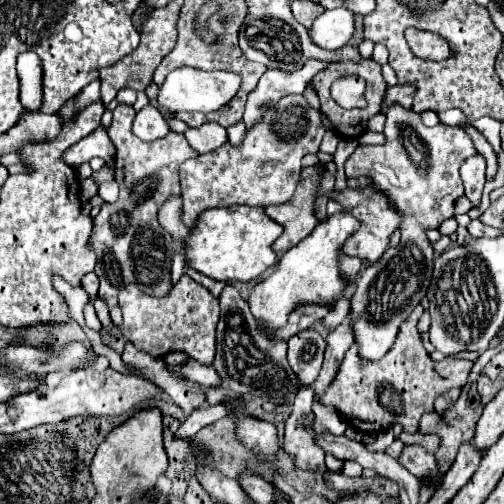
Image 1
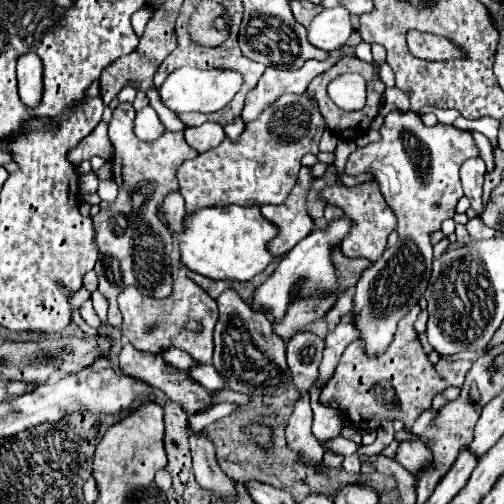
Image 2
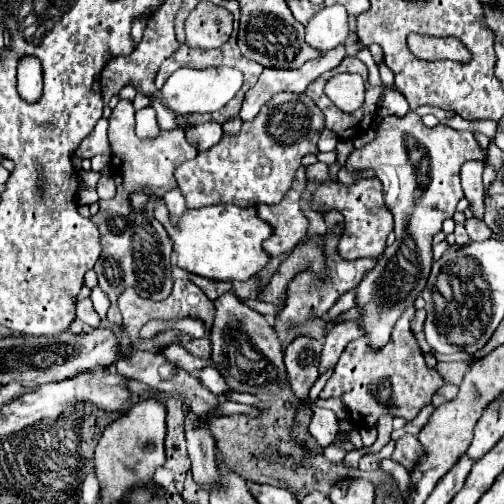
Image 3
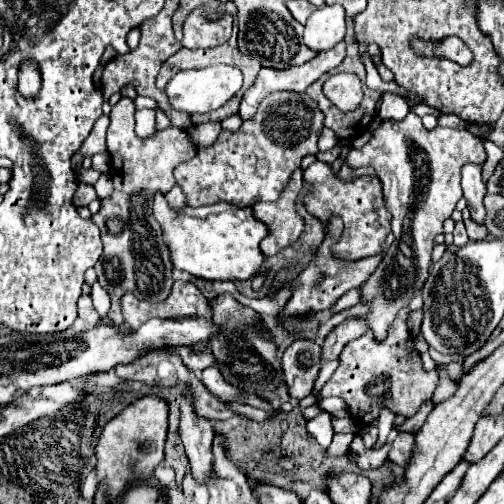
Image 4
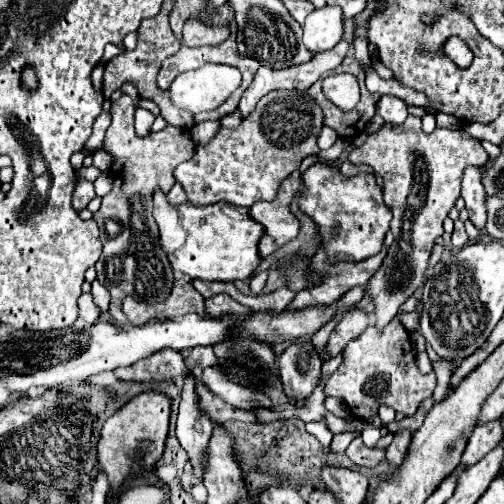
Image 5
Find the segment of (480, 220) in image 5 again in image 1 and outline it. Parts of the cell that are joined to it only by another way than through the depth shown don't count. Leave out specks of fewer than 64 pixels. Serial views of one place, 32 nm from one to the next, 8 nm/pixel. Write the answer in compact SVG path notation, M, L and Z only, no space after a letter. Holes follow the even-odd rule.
M482 156L468 158L460 168L460 176L462 176L462 182L464 182L466 198L472 202L474 208L478 208L482 188L484 188L484 182L486 182L486 162L484 162L484 158Z

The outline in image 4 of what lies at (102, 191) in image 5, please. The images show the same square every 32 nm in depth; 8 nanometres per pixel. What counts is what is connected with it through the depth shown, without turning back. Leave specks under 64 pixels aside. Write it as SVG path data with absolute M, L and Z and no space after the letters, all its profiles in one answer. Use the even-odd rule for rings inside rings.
M102 174L100 178L98 178L98 182L94 184L94 188L96 188L96 194L98 194L98 198L106 198L108 194L112 194L112 180L110 180L110 176L108 174Z

